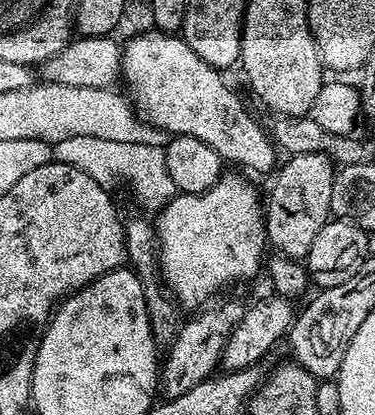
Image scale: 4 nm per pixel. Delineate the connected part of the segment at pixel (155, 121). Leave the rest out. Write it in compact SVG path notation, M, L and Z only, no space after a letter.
M152 32L141 33L138 37L131 38L129 42L124 42L121 50L120 80L123 85L125 81L124 92L141 118L170 135L191 135L195 139L203 139L203 143L207 143L211 151L221 156L222 162L229 164L230 161L233 165L242 165L253 173L272 174L279 156L273 139L269 136L266 126L262 122L260 125L245 110L240 95L221 78L224 77L222 70L203 63L203 59L199 59L199 55L195 55L195 51L187 47L184 37L176 33Z

